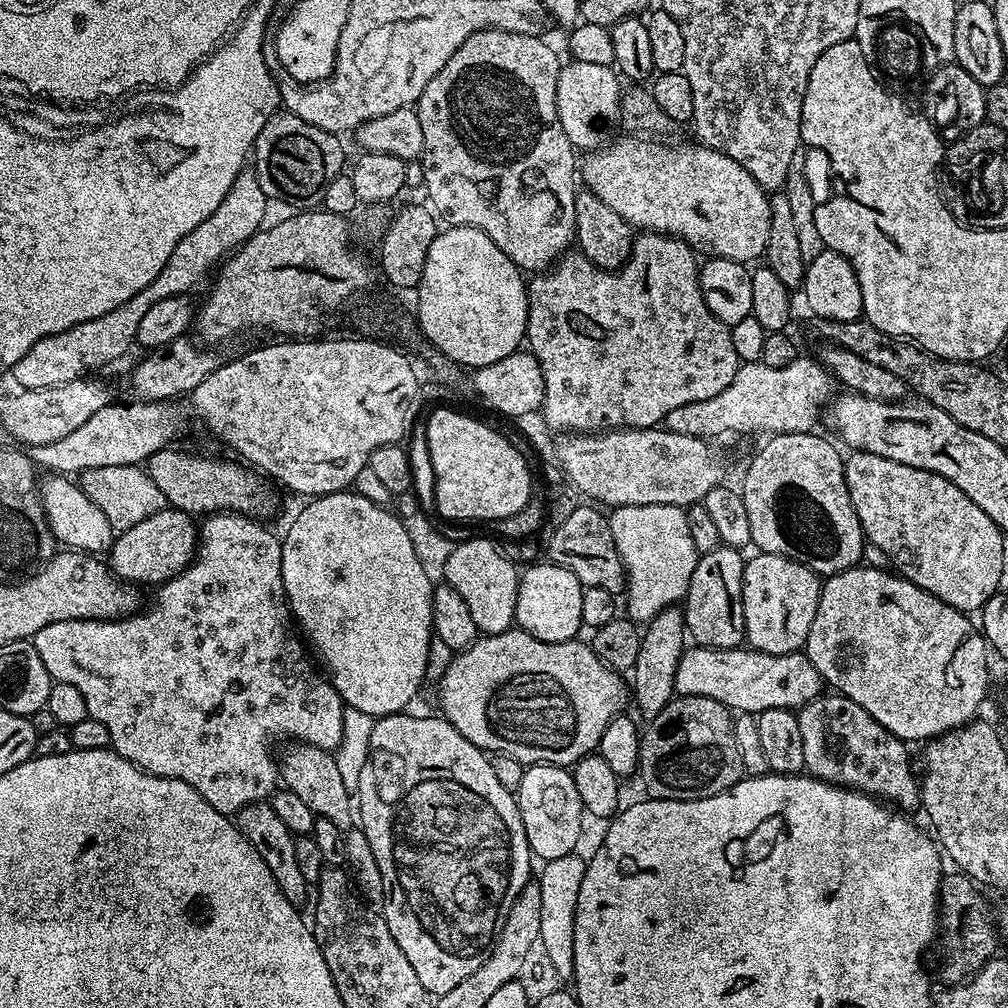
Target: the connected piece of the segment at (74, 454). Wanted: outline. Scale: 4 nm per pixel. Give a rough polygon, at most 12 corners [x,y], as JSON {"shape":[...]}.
{"shape":[[113,402],[31,449],[56,474],[143,465],[184,428],[179,403]]}

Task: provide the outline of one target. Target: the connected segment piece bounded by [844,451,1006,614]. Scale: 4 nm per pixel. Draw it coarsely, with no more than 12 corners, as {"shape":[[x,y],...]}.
{"shape":[[853,451],[867,543],[914,586],[979,613],[1005,533],[954,482]]}

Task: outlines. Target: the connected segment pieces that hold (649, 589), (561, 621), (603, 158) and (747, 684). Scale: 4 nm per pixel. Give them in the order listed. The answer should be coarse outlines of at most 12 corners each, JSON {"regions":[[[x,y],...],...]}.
{"regions":[[[622,505],[607,519],[627,615],[679,605],[698,559],[687,511]],[[551,562],[519,573],[515,627],[557,644],[582,632],[582,594]],[[635,134],[582,184],[633,229],[742,265],[769,193],[701,142]],[[689,647],[676,696],[733,713],[799,710],[822,692],[803,652]]]}

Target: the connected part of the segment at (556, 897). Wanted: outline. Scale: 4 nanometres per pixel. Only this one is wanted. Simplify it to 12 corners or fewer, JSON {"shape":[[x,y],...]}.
{"shape":[[572,853],[545,861],[540,939],[564,982],[574,970],[574,914],[586,874]]}

